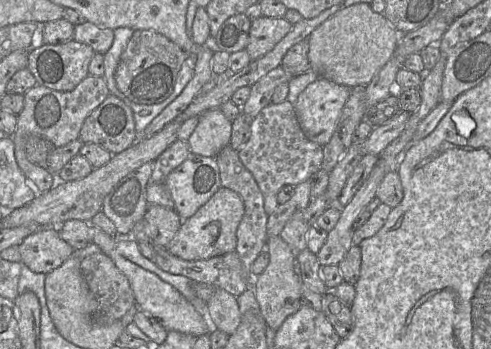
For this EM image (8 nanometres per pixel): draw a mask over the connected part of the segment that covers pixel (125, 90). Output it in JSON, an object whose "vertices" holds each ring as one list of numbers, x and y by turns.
{"vertices":[[134,30,116,69,117,87,129,102,158,104,171,95,182,64,189,57,181,47,154,30]]}

